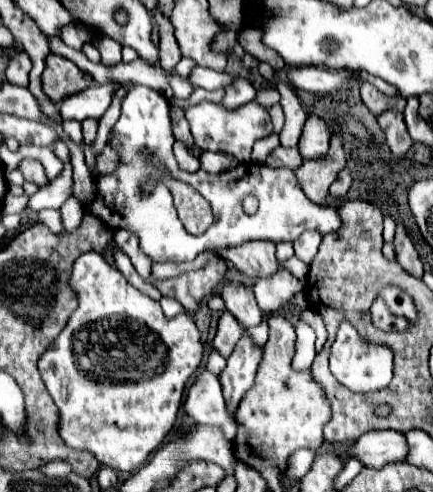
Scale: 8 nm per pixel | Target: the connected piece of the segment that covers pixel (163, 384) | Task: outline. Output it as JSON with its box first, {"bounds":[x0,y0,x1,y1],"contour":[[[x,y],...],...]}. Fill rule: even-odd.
{"bounds":[39,251,203,471],"contour":[[[89,251],[89,253],[83,253],[75,265],[73,265],[73,273],[69,277],[69,283],[71,287],[77,291],[79,295],[79,309],[71,315],[67,327],[61,331],[61,335],[53,341],[53,345],[39,357],[39,373],[41,377],[45,377],[45,385],[49,389],[49,393],[53,395],[55,399],[55,405],[59,409],[59,413],[63,415],[61,421],[59,421],[59,435],[63,437],[63,441],[73,447],[73,449],[85,449],[85,451],[91,451],[95,455],[95,459],[99,459],[101,465],[105,467],[111,467],[115,471],[135,471],[139,469],[145,459],[151,455],[153,449],[157,449],[163,439],[167,437],[167,433],[171,431],[171,427],[175,425],[175,419],[177,419],[177,411],[179,411],[179,405],[181,405],[181,399],[183,399],[183,389],[185,389],[185,383],[189,381],[189,377],[193,375],[193,371],[199,367],[201,363],[201,357],[203,357],[203,345],[201,345],[201,335],[197,331],[197,325],[193,321],[193,317],[189,313],[179,313],[175,317],[165,317],[163,311],[161,311],[161,305],[159,301],[151,299],[149,295],[141,293],[139,289],[135,289],[133,285],[127,283],[127,279],[117,271],[113,269],[111,265],[107,265],[107,261],[103,259],[101,253],[95,253],[95,251]]]}

